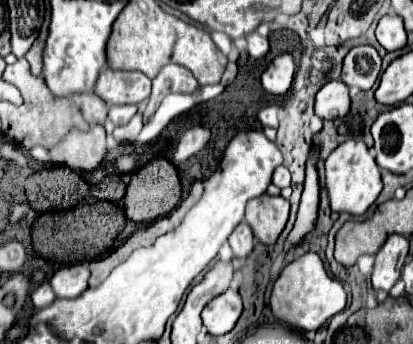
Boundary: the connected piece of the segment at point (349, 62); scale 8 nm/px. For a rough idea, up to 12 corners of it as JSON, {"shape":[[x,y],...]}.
{"shape":[[354,46],[342,82],[370,90],[380,76],[376,48]]}

